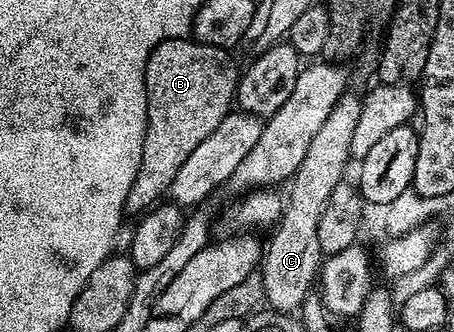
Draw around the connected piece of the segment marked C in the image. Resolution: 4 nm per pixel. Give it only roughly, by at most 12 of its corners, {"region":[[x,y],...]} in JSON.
{"region":[[347,90],[289,181],[264,245],[264,303],[318,279],[319,214],[344,179],[362,97]]}

